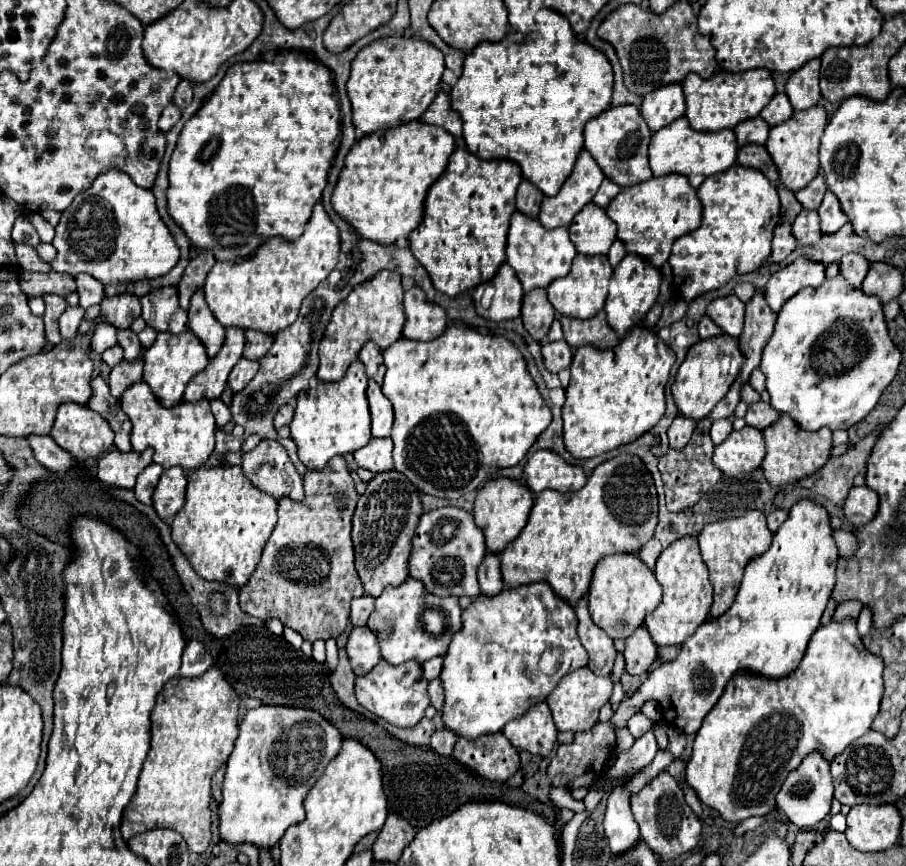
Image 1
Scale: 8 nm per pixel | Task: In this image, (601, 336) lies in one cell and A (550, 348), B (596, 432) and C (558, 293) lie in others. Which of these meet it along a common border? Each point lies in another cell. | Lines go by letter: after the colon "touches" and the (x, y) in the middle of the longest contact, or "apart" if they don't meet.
A: touches (568, 343)
B: touches (598, 348)
C: touches (580, 317)

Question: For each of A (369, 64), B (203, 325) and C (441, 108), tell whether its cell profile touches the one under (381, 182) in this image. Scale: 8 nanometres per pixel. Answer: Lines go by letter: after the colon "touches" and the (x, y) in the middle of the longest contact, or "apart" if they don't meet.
A: touches (390, 128)
B: apart
C: touches (439, 125)

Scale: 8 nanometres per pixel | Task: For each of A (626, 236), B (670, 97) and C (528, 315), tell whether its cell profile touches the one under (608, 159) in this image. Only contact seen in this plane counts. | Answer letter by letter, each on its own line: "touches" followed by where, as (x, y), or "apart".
A: touches (637, 183)
B: touches (645, 120)
C: apart

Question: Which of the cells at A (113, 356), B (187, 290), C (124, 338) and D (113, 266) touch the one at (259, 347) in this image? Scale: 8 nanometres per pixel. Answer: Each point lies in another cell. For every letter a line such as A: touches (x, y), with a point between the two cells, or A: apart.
A: apart
B: apart
C: apart
D: apart

